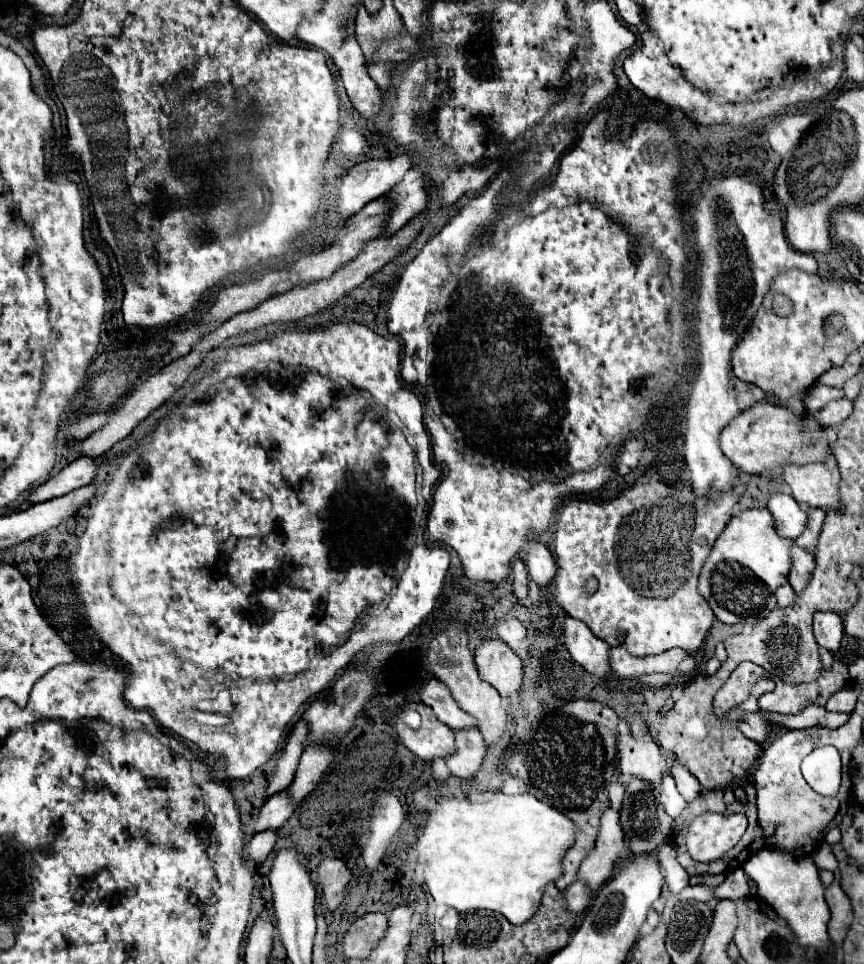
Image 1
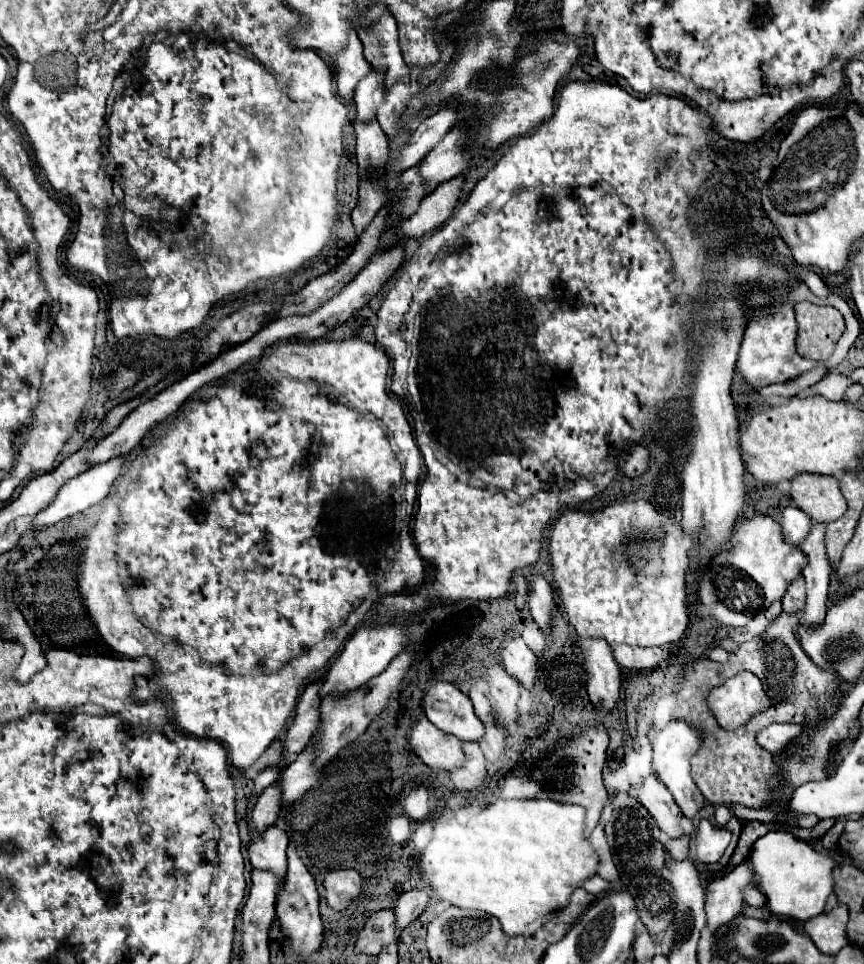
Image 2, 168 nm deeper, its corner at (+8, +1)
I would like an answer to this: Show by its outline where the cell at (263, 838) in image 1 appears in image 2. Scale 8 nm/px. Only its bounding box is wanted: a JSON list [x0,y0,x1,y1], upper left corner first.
[252,772,282,832]

